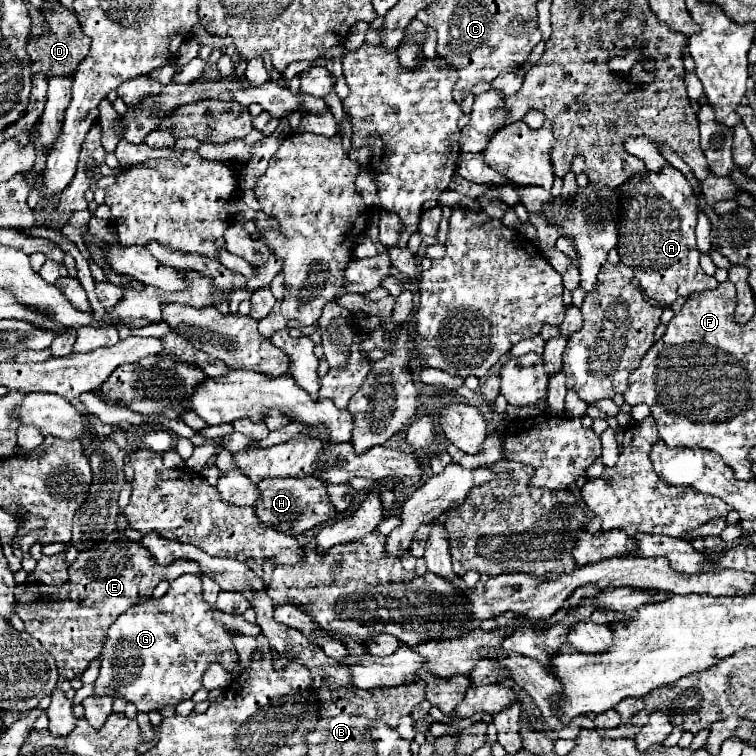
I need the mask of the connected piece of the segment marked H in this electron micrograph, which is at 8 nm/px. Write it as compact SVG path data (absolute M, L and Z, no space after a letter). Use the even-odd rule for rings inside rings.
M300 477L300 479L264 479L256 485L260 489L260 497L254 505L254 513L256 517L264 523L264 525L272 525L278 527L284 533L290 533L292 537L310 531L312 527L336 517L336 509L334 505L328 501L326 489L322 485L322 481L318 481L316 477ZM314 503L314 509L306 509L306 505Z

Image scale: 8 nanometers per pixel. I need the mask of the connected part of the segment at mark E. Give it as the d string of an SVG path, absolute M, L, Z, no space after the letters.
M110 533L102 541L94 543L92 549L80 551L76 563L68 569L68 573L70 579L62 587L42 585L42 583L16 585L16 615L24 621L26 625L24 631L42 643L42 647L56 659L58 673L66 679L74 679L76 675L80 675L88 667L88 663L100 655L100 645L104 643L104 633L108 631L108 627L126 609L140 603L140 599L150 597L152 589L162 579L174 581L184 573L200 575L200 579L204 579L204 575L200 573L200 569L196 569L196 565L192 565L192 561L176 561L176 565L166 565L166 567L158 565L156 559L148 553L148 549L144 549L140 543L130 541L128 537L120 537L120 533Z

